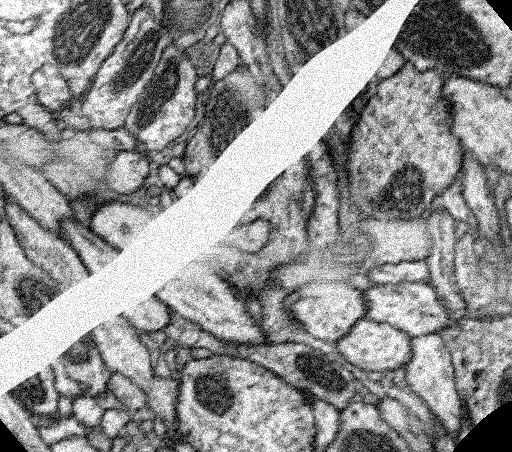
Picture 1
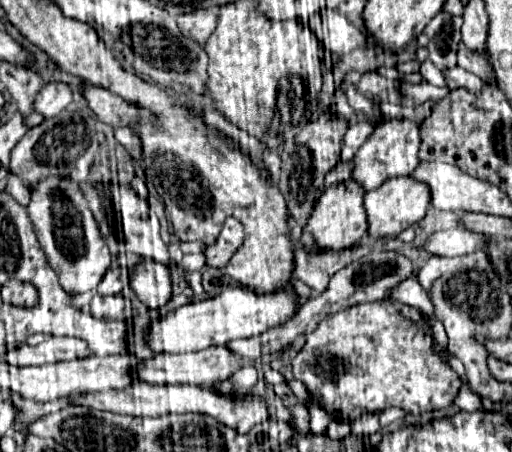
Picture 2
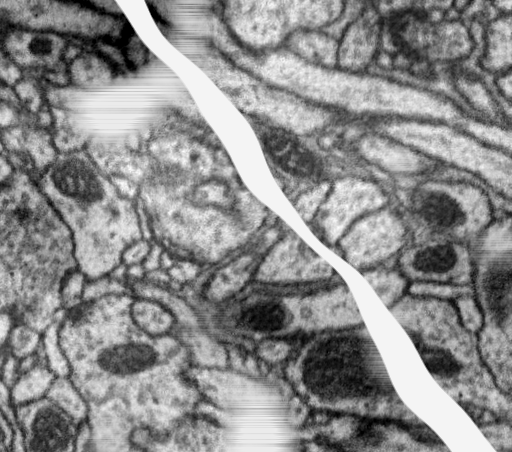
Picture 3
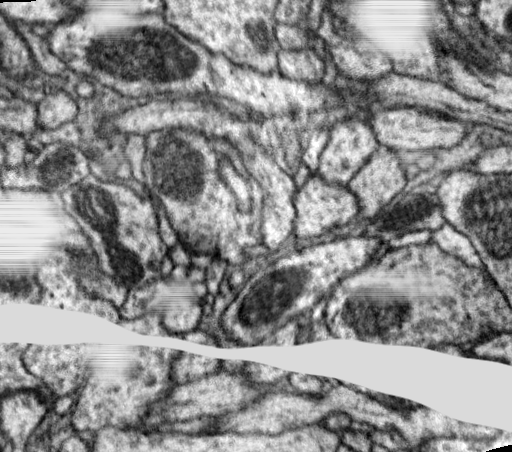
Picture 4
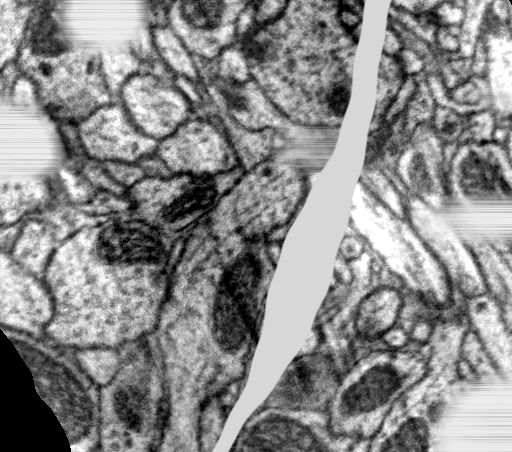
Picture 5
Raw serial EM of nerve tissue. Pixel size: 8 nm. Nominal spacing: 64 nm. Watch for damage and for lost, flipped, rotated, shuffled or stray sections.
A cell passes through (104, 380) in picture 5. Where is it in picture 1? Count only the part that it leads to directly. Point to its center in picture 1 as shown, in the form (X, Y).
(389, 62)

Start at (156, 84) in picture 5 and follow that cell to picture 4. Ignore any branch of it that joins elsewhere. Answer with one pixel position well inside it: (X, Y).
(382, 180)

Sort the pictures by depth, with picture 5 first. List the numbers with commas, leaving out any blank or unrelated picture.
5, 2, 1, 4, 3

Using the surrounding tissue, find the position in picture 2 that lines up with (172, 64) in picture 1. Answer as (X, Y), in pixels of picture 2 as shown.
(94, 185)

